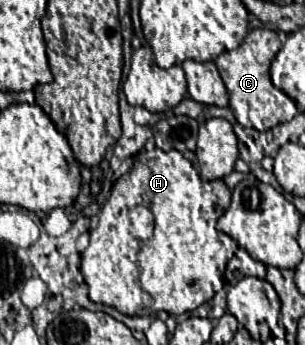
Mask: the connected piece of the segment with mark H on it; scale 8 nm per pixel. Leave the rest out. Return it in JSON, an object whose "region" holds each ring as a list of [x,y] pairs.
{"region":[[[176,149],[140,151],[132,169],[114,183],[112,195],[98,215],[98,225],[90,231],[90,245],[81,255],[80,271],[94,303],[110,305],[124,315],[158,311],[182,315],[198,309],[224,287],[226,265],[239,248],[236,241],[216,228],[218,217],[230,205],[230,189],[222,179],[202,181],[184,156]]]}

